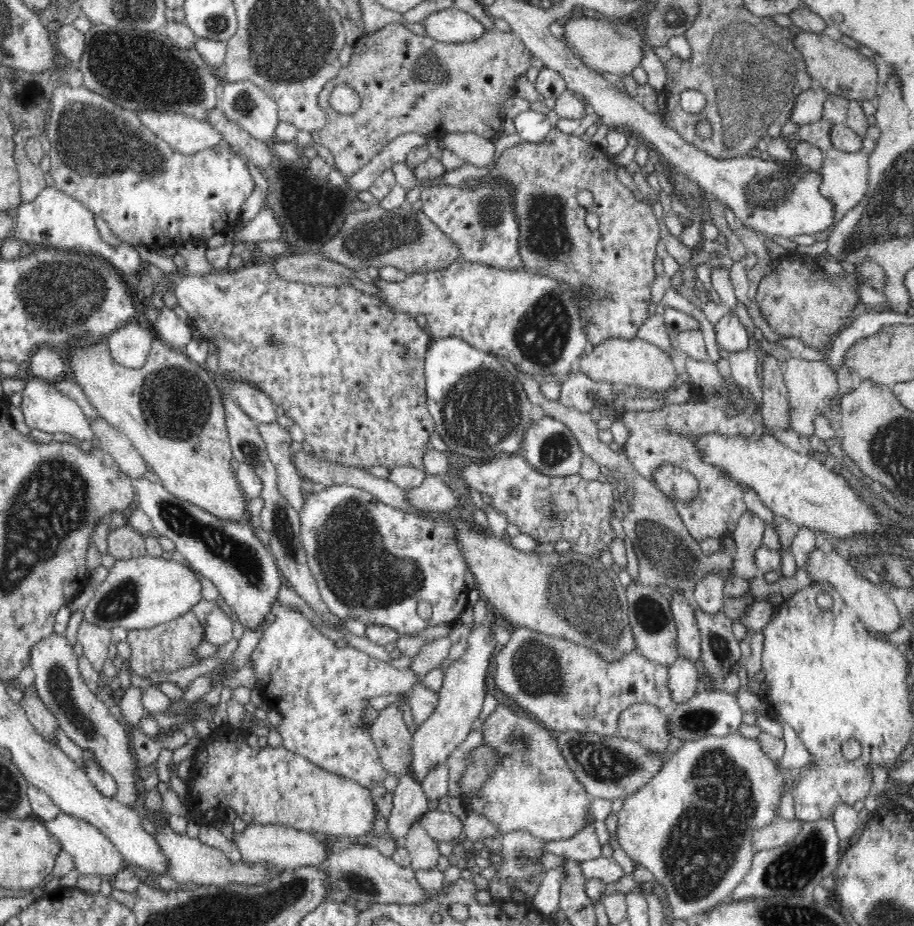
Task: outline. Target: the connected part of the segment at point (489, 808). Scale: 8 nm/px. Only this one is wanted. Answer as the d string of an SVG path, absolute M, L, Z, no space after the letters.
M504 702L495 709L484 720L481 731L483 744L489 746L494 752L498 752L499 759L488 778L481 784L479 791L466 804L467 808L471 812L486 817L502 834L508 834L514 830L525 830L542 841L564 840L575 835L587 826L592 798L572 769L568 767L556 743L555 732L542 726L531 716L522 714L522 710L518 710L518 714L515 714L512 706Z

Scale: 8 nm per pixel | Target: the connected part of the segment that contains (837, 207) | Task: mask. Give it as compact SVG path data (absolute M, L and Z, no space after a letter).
M864 136L862 148L858 152L847 153L831 146L824 152L820 176L824 178L820 182L820 193L832 201L834 205L834 220L838 221L845 216L848 210L852 210L866 194L869 170L869 154L876 146L877 140Z

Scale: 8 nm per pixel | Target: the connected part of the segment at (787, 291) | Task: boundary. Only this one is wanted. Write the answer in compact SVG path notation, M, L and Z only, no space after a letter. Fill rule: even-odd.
M794 251L784 259L772 259L770 268L771 273L759 282L755 296L760 314L779 337L798 337L814 350L826 350L834 343L838 328L852 316L858 304L860 286L867 284L883 293L883 284L887 281L883 270L871 258L864 258L858 266L827 266L826 271L816 271L809 269L804 255ZM822 274L830 276L829 280L821 279Z

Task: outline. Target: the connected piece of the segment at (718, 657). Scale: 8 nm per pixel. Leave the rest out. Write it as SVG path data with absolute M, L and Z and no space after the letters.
M695 606L694 615L701 632L701 660L706 672L714 677L728 677L741 658L732 621L724 613L710 614Z

